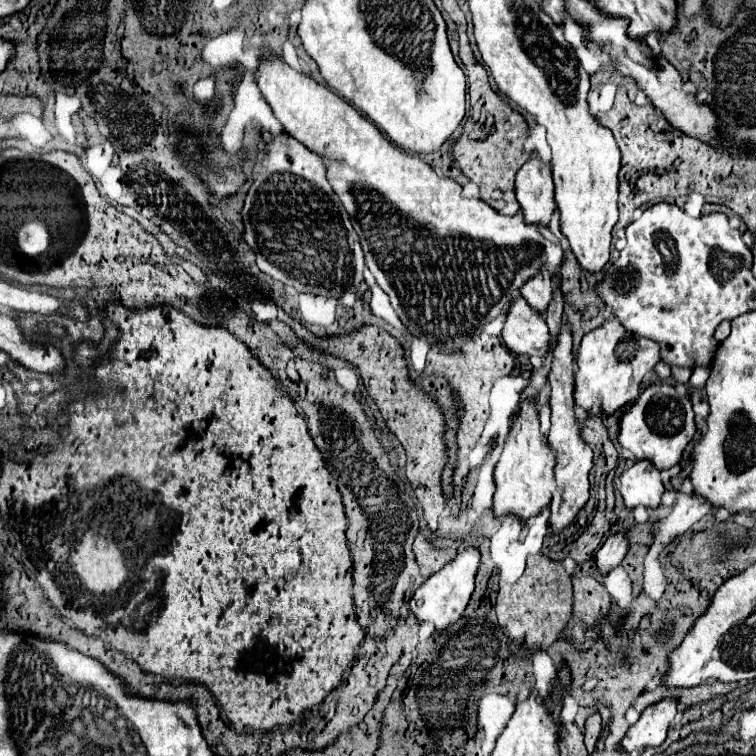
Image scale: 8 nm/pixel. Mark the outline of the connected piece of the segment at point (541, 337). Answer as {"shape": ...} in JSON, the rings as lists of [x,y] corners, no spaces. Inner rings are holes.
{"shape":[[[522,296],[512,298],[502,328],[502,338],[510,352],[518,356],[544,356],[550,342],[550,332],[536,310]]]}

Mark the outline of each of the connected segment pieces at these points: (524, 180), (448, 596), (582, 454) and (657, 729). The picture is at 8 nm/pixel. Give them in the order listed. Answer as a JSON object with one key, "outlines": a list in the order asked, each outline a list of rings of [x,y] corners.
{"outlines":[[[[538,156],[530,158],[516,174],[516,198],[526,224],[550,224],[552,212],[556,210],[550,174],[550,168],[546,168]]],[[[466,546],[464,550],[458,552],[456,560],[450,562],[448,566],[444,566],[440,572],[432,574],[412,596],[410,600],[410,610],[414,614],[414,618],[424,624],[424,622],[432,622],[434,624],[434,632],[440,634],[444,632],[448,626],[452,626],[454,622],[458,622],[468,606],[470,594],[474,590],[474,576],[476,576],[476,568],[480,564],[480,554],[474,546]]],[[[562,326],[560,336],[558,336],[558,346],[554,350],[554,360],[552,360],[552,372],[548,376],[548,384],[552,388],[550,396],[550,408],[552,408],[552,428],[548,434],[548,446],[556,454],[556,466],[554,466],[554,476],[558,490],[554,492],[552,504],[550,504],[550,532],[558,534],[566,526],[572,524],[576,514],[582,510],[582,506],[588,500],[588,472],[592,468],[592,450],[590,446],[580,438],[580,428],[576,424],[574,416],[574,356],[572,356],[572,336],[570,328]]],[[[660,700],[648,706],[642,712],[640,720],[634,726],[630,726],[630,730],[626,732],[622,740],[622,748],[628,754],[636,754],[646,748],[660,746],[666,740],[668,724],[676,716],[676,712],[678,712],[676,700]]]]}

